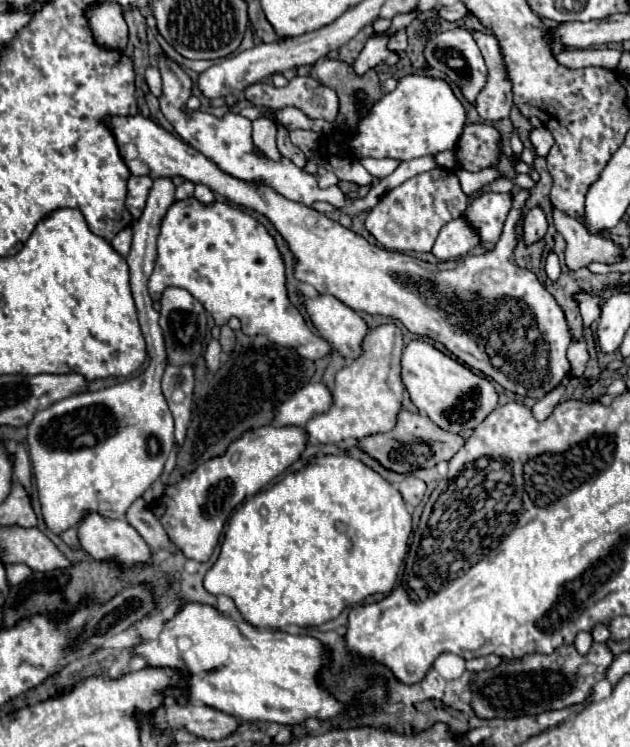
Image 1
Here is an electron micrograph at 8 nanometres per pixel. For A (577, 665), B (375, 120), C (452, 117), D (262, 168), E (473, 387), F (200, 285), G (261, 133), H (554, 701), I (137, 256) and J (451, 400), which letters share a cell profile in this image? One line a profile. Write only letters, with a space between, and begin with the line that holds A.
A H
B C
D
E J
F
G
I

